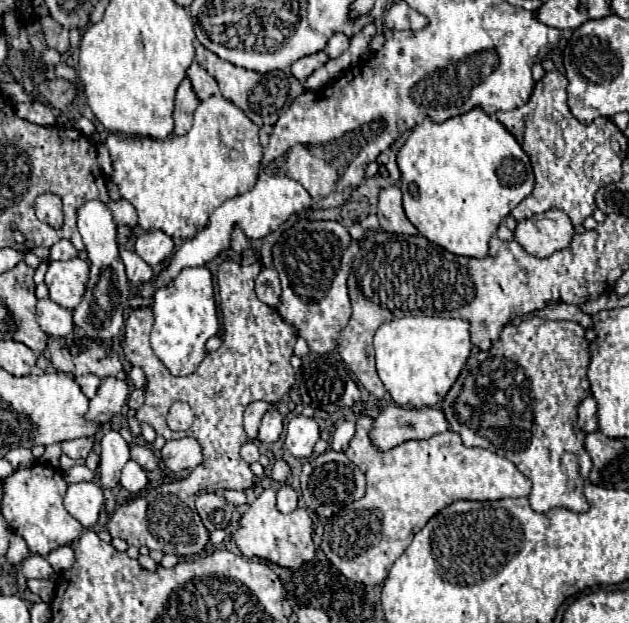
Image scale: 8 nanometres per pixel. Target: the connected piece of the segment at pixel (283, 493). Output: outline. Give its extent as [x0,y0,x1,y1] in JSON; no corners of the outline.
[278,484,298,514]

